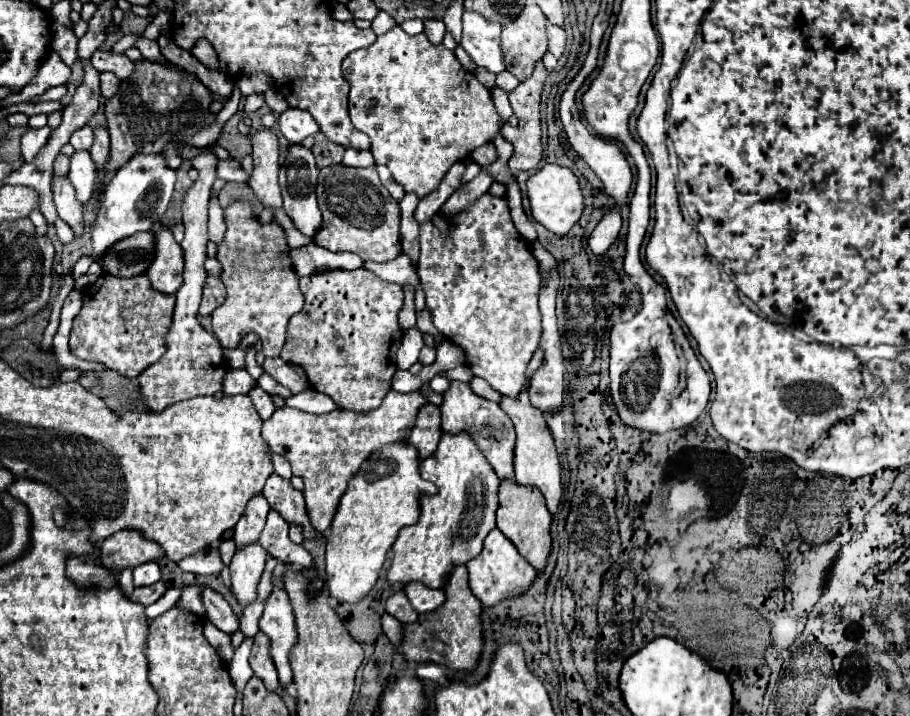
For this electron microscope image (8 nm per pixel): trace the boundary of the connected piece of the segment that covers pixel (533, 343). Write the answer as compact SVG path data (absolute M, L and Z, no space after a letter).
M485 194L475 204L465 208L455 218L449 238L441 236L431 222L423 222L419 240L421 256L417 268L433 326L465 350L469 368L475 376L487 380L505 396L517 396L519 390L529 386L527 362L537 350L541 336L541 316L537 308L539 262L533 258L527 240L515 230L505 198Z

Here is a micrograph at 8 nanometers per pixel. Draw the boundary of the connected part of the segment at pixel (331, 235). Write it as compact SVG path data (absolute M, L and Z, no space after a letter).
M331 164L319 170L315 186L317 204L323 214L323 226L315 234L315 244L331 252L353 252L363 260L387 262L401 252L399 242L399 202L391 200L387 188L383 188L377 170L347 168L343 164Z

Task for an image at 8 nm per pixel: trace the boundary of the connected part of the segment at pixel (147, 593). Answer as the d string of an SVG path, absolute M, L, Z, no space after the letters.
M159 580L159 582L151 584L151 586L139 586L139 588L135 588L133 594L131 594L131 600L139 600L141 604L149 606L149 604L157 602L165 594L165 590L167 590L165 582Z

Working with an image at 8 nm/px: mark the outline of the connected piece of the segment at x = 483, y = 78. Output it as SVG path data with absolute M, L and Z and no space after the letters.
M478 67L475 71L475 76L479 82L481 82L481 84L483 84L488 89L492 89L496 85L496 75L484 68Z

